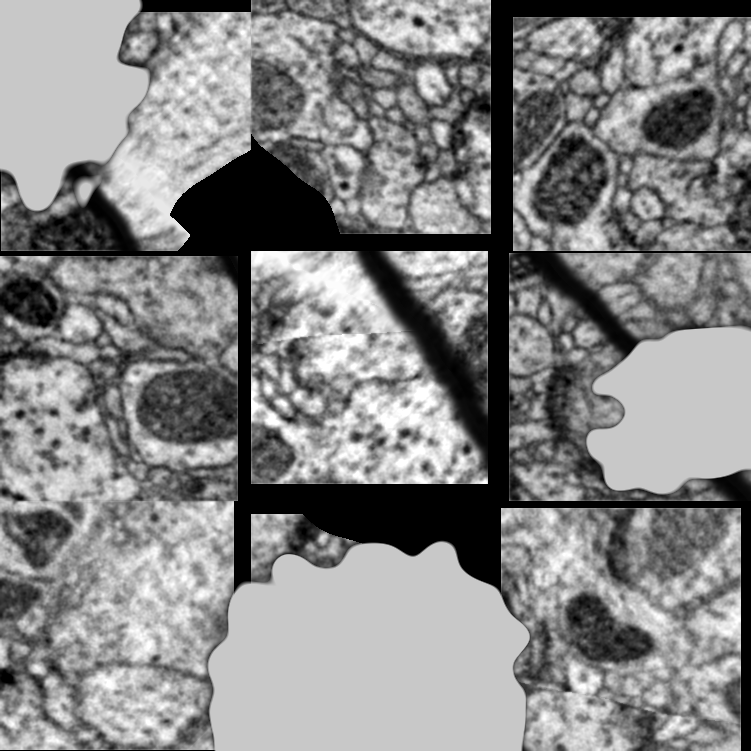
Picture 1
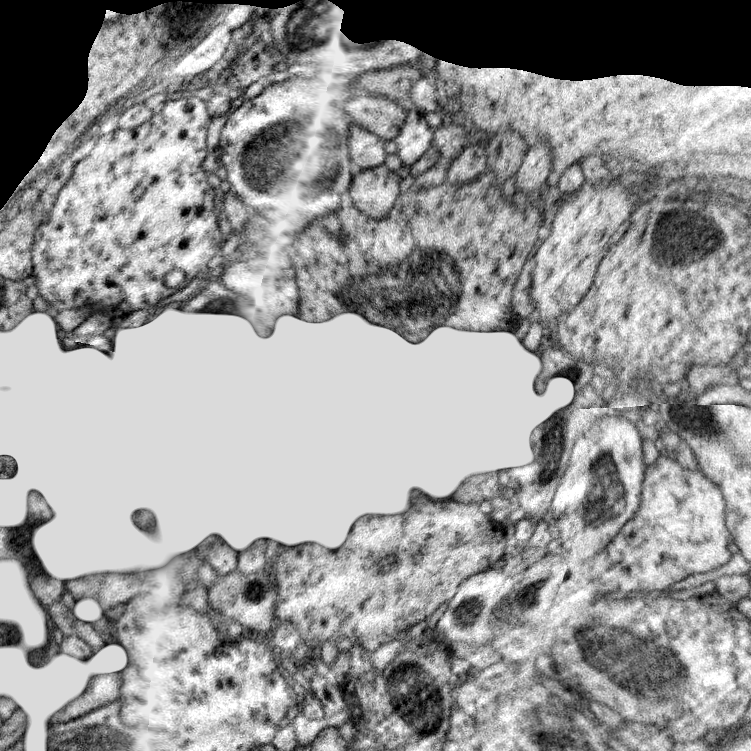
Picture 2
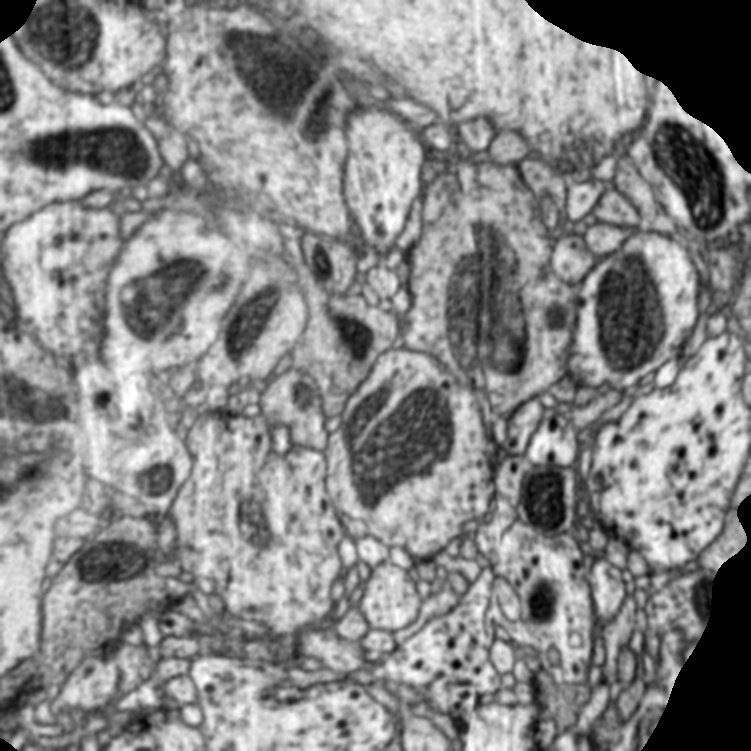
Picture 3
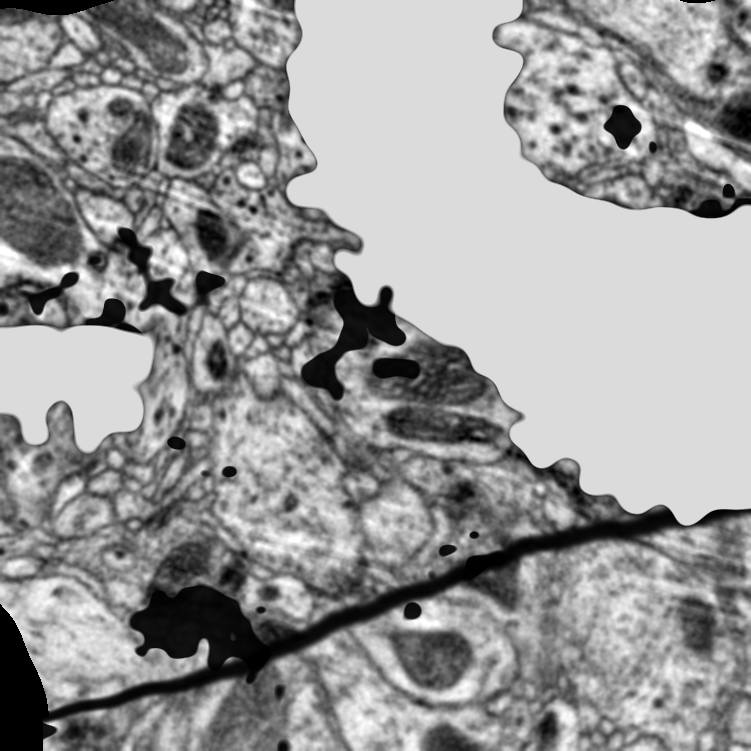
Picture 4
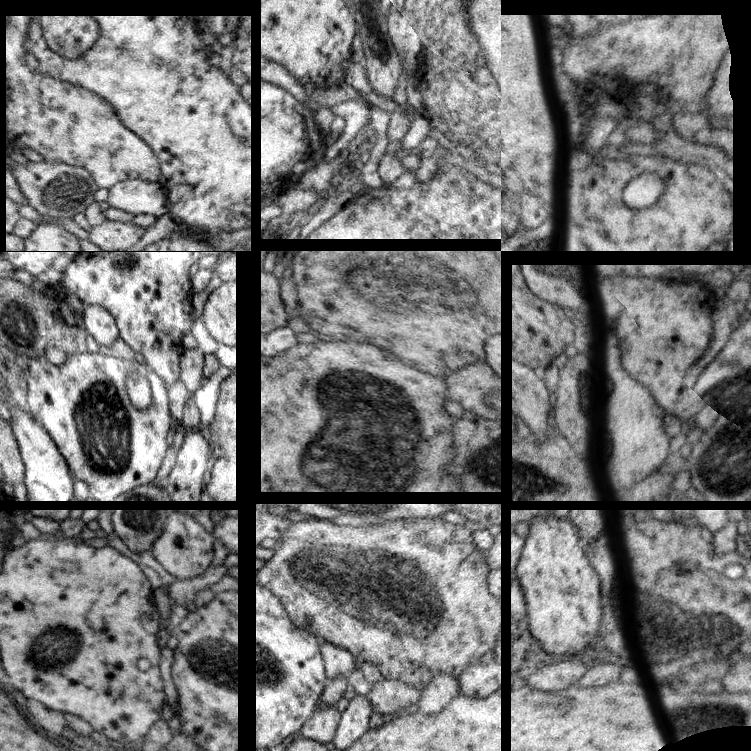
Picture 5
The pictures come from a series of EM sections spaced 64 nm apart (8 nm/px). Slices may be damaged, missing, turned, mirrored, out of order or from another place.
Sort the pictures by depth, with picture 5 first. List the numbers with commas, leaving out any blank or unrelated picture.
5, 3, 2, 4, 1

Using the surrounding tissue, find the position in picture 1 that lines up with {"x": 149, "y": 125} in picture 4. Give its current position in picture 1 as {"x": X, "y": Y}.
{"x": 524, "y": 157}

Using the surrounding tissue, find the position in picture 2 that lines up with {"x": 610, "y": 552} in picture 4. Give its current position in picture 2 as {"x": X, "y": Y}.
{"x": 595, "y": 304}

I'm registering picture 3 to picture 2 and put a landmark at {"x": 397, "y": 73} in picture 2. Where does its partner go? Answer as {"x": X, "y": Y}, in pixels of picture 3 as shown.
{"x": 627, "y": 165}

